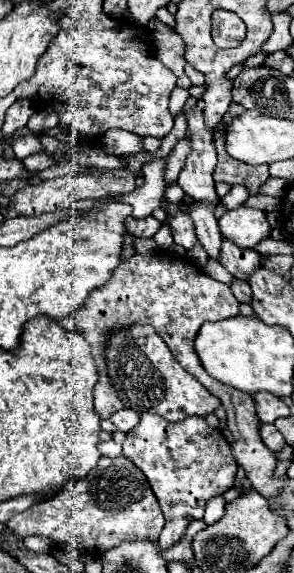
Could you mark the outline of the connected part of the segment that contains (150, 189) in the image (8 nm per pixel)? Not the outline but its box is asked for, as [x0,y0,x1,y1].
[100,158,166,218]

